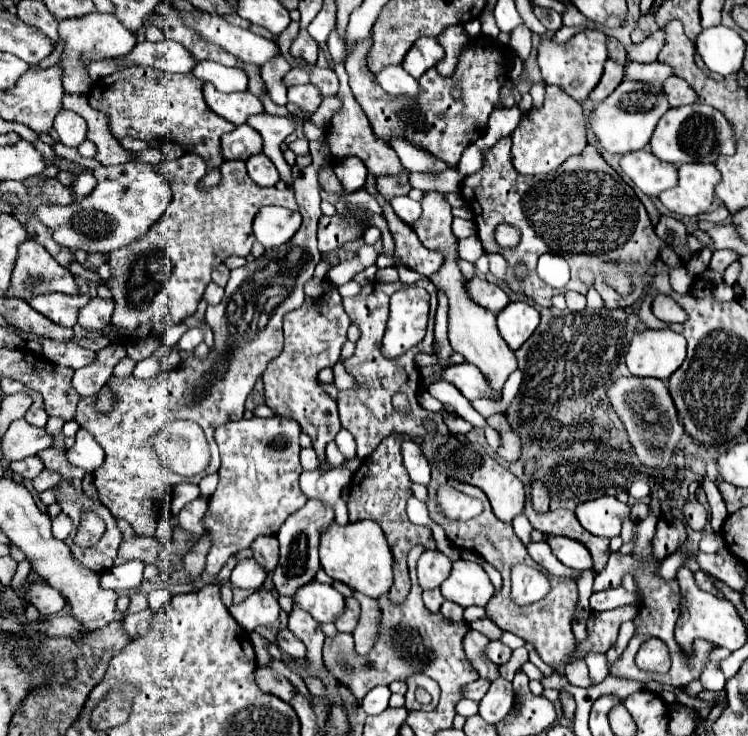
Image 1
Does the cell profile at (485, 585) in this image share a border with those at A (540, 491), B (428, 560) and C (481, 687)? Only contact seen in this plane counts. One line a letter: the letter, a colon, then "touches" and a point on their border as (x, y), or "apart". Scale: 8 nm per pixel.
A: apart
B: touches (447, 576)
C: apart

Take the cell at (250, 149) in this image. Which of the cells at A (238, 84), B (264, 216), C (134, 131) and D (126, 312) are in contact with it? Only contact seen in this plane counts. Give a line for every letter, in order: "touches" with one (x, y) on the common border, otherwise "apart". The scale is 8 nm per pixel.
A: apart
B: apart
C: touches (219, 143)
D: touches (235, 159)

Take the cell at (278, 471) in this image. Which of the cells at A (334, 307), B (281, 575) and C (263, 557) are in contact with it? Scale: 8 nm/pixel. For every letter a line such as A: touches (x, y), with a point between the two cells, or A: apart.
A: touches (291, 418)
B: touches (290, 515)
C: touches (261, 535)

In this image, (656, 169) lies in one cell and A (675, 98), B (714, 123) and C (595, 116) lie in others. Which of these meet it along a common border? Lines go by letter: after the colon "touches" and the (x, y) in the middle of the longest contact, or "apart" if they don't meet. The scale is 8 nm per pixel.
A: apart
B: touches (662, 160)
C: touches (633, 151)

